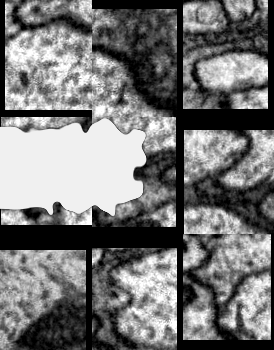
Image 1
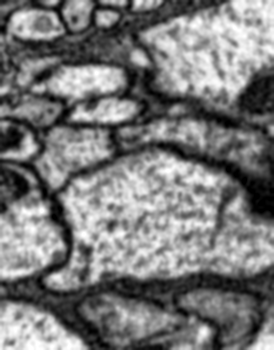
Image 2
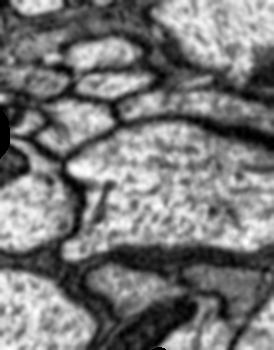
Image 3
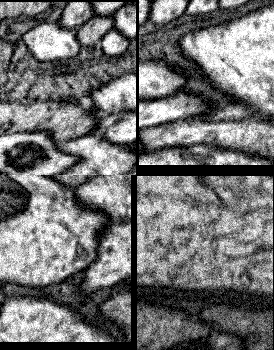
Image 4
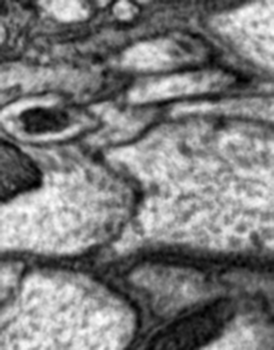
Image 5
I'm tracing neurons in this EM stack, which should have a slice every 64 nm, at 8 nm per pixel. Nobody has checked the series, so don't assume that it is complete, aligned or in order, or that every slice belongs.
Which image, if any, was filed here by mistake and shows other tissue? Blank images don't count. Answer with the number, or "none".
none

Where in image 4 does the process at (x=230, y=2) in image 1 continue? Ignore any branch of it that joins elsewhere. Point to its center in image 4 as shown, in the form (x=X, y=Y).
(x=92, y=32)

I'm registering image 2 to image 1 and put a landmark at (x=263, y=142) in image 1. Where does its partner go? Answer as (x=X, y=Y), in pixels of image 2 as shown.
(x=74, y=251)

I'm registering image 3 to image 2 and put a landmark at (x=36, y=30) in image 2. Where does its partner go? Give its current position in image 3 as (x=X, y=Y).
(x=31, y=7)

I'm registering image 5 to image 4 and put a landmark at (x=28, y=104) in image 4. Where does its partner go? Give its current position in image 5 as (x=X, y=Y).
(x=37, y=70)

